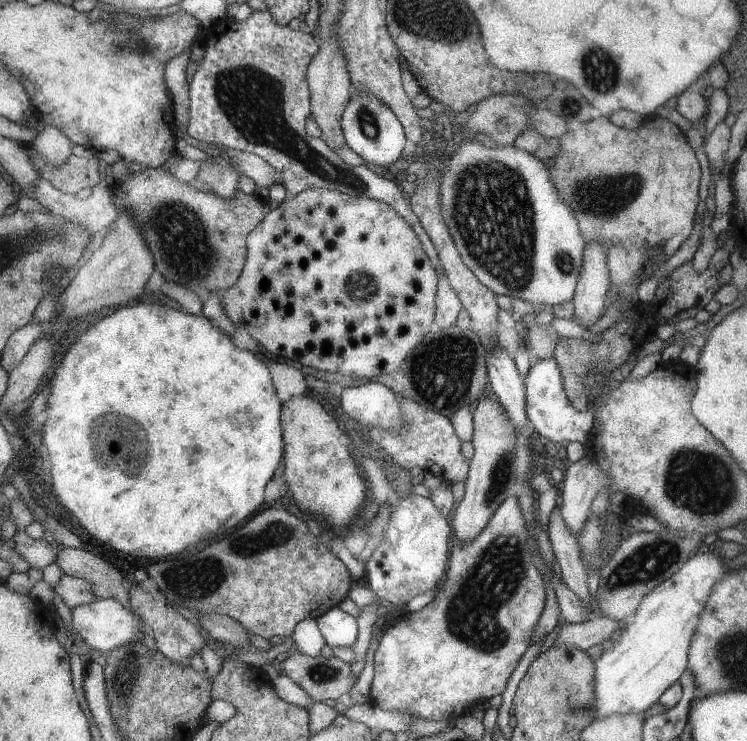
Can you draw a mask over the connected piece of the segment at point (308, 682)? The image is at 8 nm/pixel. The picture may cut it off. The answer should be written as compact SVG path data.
M294 652L282 662L282 675L288 676L301 687L312 703L326 699L336 701L348 693L357 682L351 664L338 658L312 657Z

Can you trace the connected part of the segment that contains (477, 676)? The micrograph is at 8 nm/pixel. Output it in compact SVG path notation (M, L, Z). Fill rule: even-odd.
M512 496L502 502L502 505L494 512L490 522L486 524L486 528L472 540L472 542L464 542L458 544L454 542L451 546L452 554L449 558L449 566L443 583L438 588L438 592L434 596L434 600L422 610L412 612L408 618L394 618L383 632L380 646L374 654L374 680L372 681L372 689L369 694L369 703L374 707L379 707L383 711L406 711L418 718L428 721L449 720L450 718L458 718L471 712L474 704L479 698L493 699L497 695L502 695L506 689L506 682L512 674L512 670L518 666L522 654L525 654L526 648L530 647L530 640L534 634L534 628L540 620L540 614L544 610L544 600L546 600L546 590L544 590L544 577L535 566L535 560L532 556L530 546L530 533L527 530L527 522L524 520L523 512L519 506L519 500L516 496Z

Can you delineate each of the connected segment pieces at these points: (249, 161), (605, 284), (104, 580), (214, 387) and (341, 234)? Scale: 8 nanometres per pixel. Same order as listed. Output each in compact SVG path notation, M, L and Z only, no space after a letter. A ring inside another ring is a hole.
M218 148L230 156L230 160L236 160L236 168L240 168L240 174L254 180L258 187L272 188L272 184L282 184L282 176L278 170L274 170L268 162L250 152L240 152L232 148Z
M590 242L584 250L584 268L574 296L574 318L582 326L588 328L601 319L609 288L606 250L600 242Z
M64 547L58 552L55 563L65 575L84 578L92 584L94 598L113 599L129 605L130 594L122 572L100 556L91 551Z
M151 297L143 299L136 306L123 306L94 327L89 327L69 347L49 381L48 418L44 422L42 443L50 455L53 494L58 502L72 512L89 534L109 544L114 550L134 557L176 556L192 544L224 536L236 528L264 504L264 486L276 476L276 470L286 455L282 426L283 403L278 400L268 366L258 360L256 355L250 350L239 350L222 328L212 324L203 315L180 312Z
M312 188L280 203L278 208L268 212L264 220L248 234L244 269L236 283L226 292L222 292L222 302L234 325L244 328L264 352L270 352L274 357L288 358L292 362L299 362L316 370L340 372L344 376L375 380L376 377L396 372L408 358L408 354L432 332L437 310L437 292L437 270L414 228L408 224L408 220L404 220L400 212L396 212L396 208L380 200Z

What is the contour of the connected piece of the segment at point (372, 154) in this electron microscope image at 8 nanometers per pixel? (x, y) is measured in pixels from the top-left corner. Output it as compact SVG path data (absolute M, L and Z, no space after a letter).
M359 92L358 95L348 100L347 109L343 113L343 136L346 138L348 146L362 156L366 162L386 168L394 160L398 160L398 156L402 154L402 150L406 146L407 136L404 136L405 129L402 126L399 118L395 116L395 112L374 92Z

